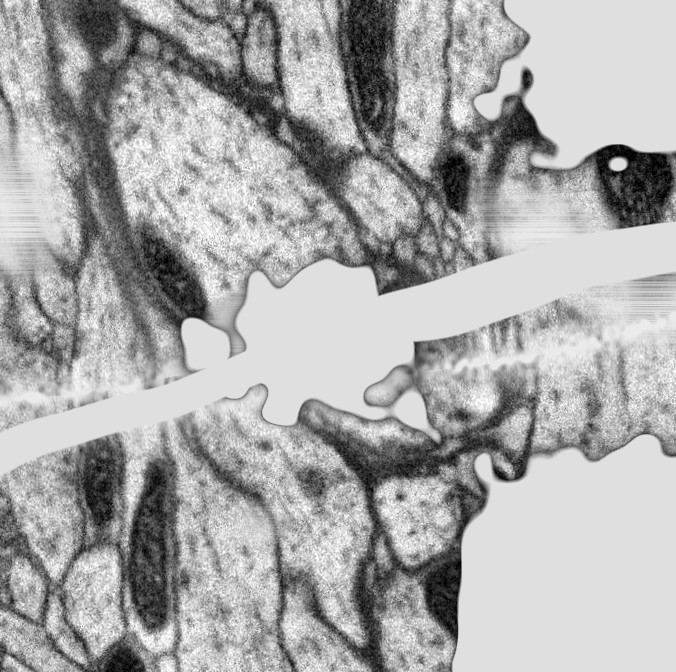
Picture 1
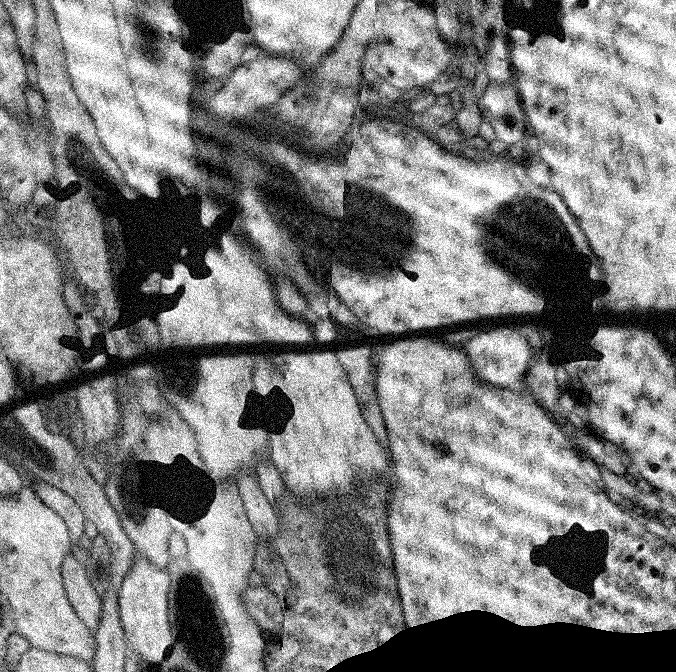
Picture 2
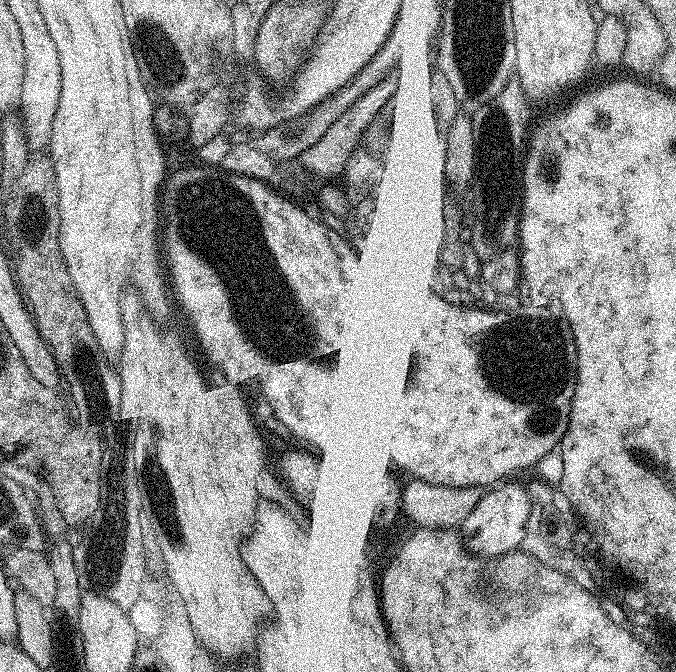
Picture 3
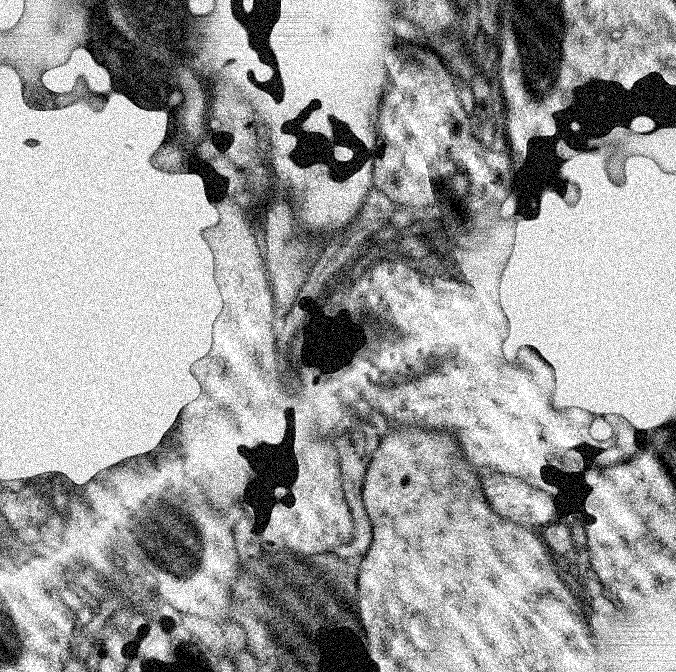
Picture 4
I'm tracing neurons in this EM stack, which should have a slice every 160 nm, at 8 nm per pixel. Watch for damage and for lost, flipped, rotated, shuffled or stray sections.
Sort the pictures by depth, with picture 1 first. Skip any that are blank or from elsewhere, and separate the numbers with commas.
1, 3, 2, 4

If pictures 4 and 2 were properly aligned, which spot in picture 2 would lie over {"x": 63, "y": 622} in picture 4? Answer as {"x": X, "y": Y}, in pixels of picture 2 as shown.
{"x": 65, "y": 544}

